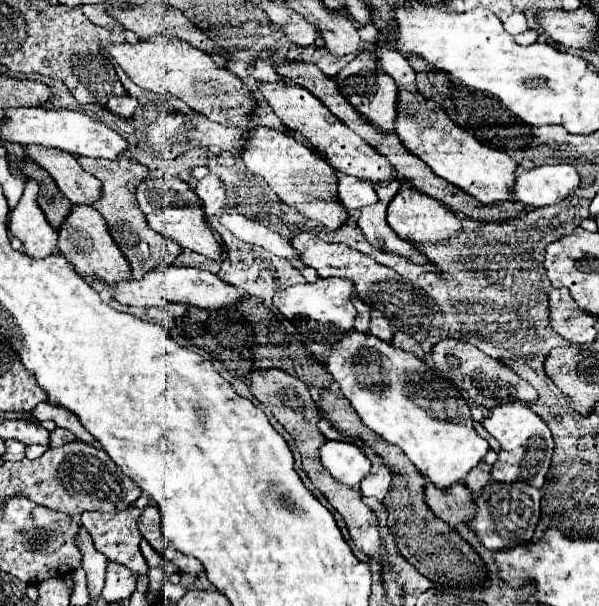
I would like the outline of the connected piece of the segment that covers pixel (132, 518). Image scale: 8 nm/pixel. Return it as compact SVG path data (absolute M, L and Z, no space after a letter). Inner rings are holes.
M130 506L122 512L114 512L114 514L104 514L104 512L84 512L80 522L82 526L88 530L88 534L92 536L94 540L94 546L98 552L102 552L108 560L114 560L118 564L124 564L128 566L132 572L136 574L146 574L146 562L142 558L142 552L140 552L140 540L142 540L142 534L138 530L138 518L140 518L142 510L136 508L136 506Z

